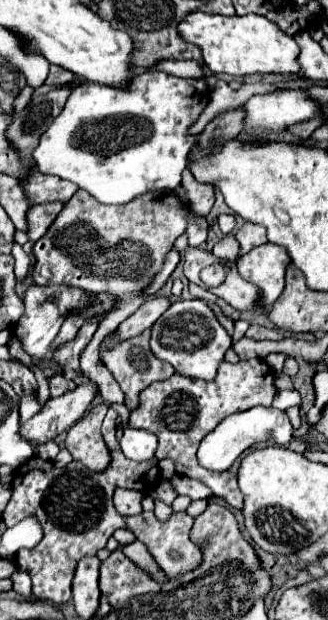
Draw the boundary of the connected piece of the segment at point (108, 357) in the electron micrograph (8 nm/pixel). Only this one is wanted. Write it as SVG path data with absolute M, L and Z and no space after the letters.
M147 329L147 331L143 331L143 335L137 335L135 339L117 341L117 343L115 343L115 331L111 331L111 333L101 341L101 347L99 347L101 361L103 361L103 365L111 371L111 375L113 375L115 381L119 383L121 391L125 393L125 405L127 405L129 409L137 407L137 403L139 403L139 391L143 391L145 387L149 387L149 385L155 383L155 381L165 381L165 379L169 379L169 377L175 373L175 369L173 369L169 363L157 359L157 357L151 353L151 349L149 349L149 333L151 333L151 331Z

